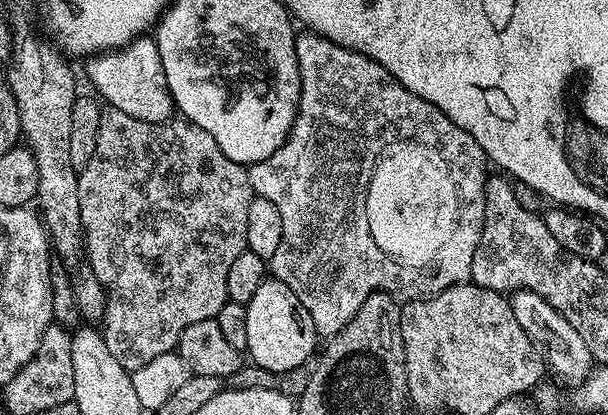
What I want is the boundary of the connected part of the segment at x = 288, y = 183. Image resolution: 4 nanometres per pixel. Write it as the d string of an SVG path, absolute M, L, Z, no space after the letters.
M314 33L296 34L295 48L297 49L299 76L301 77L301 93L299 94L299 108L297 109L297 117L293 121L291 132L285 141L285 145L281 145L281 149L277 149L277 153L273 153L273 157L265 157L265 161L257 161L256 163L250 164L250 166L247 167L247 176L251 182L252 192L254 192L258 198L264 199L265 201L273 201L273 205L277 205L277 209L281 213L281 245L277 245L277 253L273 253L273 257L269 261L270 274L276 279L285 281L285 285L289 285L289 289L293 289L293 293L297 293L297 298L300 299L301 305L305 305L305 309L309 309L309 317L313 317L313 325L315 326L316 336L330 337L336 335L341 329L345 329L345 325L349 325L349 321L353 316L355 316L357 309L361 309L361 305L367 299L365 297L365 291L367 291L367 289L365 289L365 261L367 261L367 259L369 259L369 261L371 261L371 259L379 259L379 251L377 251L375 243L373 243L373 241L371 241L371 237L369 237L369 227L367 227L365 209L363 209L363 189L365 189L367 175L369 175L369 169L371 169L371 165L373 165L373 159L375 159L375 155L441 155L441 157L429 157L429 159L431 159L431 161L433 161L433 159L435 159L435 161L445 161L445 163L429 163L429 165L435 165L435 167L443 167L443 171L447 171L447 173L441 173L441 169L435 169L435 173L429 173L429 179L431 179L431 183L427 181L427 183L425 183L425 189L429 187L429 189L433 189L433 191L429 191L429 195L431 195L431 197L425 197L425 201L427 201L427 199L431 199L431 205L433 205L433 207L435 207L439 213L443 213L443 215L439 215L439 217L443 217L443 219L467 219L465 233L463 233L463 237L459 239L459 257L457 257L457 259L461 259L461 261L455 261L455 263L453 263L453 267L449 267L449 269L447 269L447 277L445 277L445 279L452 279L455 283L457 283L457 277L459 277L459 275L463 275L465 270L471 269L471 266L473 265L473 261L469 261L469 264L467 263L467 257L469 257L469 251L474 251L471 247L471 245L473 245L471 241L473 241L473 237L476 237L475 227L477 227L477 223L483 223L483 214L485 213L485 189L487 188L487 181L489 178L489 170L487 171L487 163L489 164L489 159L488 156L484 155L483 150L481 149L481 145L477 145L477 141L473 141L473 137L469 137L469 133L465 133L465 129L461 129L457 125L453 125L453 121L449 121L449 117L445 117L445 113L441 109L437 109L437 105L433 105L429 101L425 101L421 97L417 97L417 93L413 93L409 89L405 89L401 84L398 83L397 80L391 76L389 69L385 69L377 61L373 61L369 57L365 57L360 53L360 51L354 51L348 47L342 47L341 45L337 45L333 41L329 41L325 37L321 37L320 35L316 35Z

